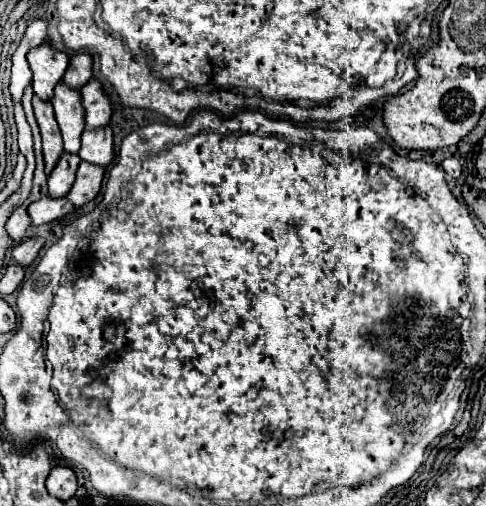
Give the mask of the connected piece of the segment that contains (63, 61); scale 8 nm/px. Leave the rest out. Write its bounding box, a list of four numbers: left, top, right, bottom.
[28,38,68,100]

